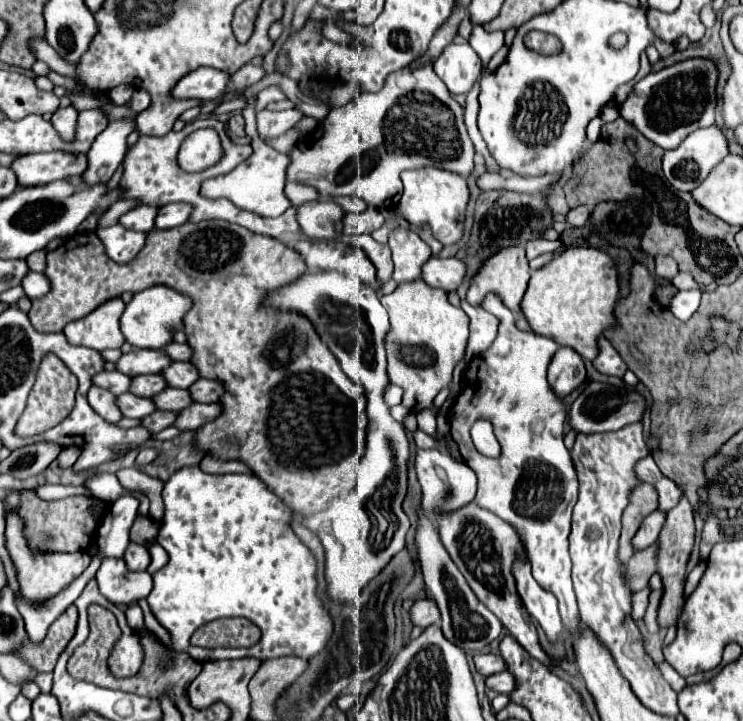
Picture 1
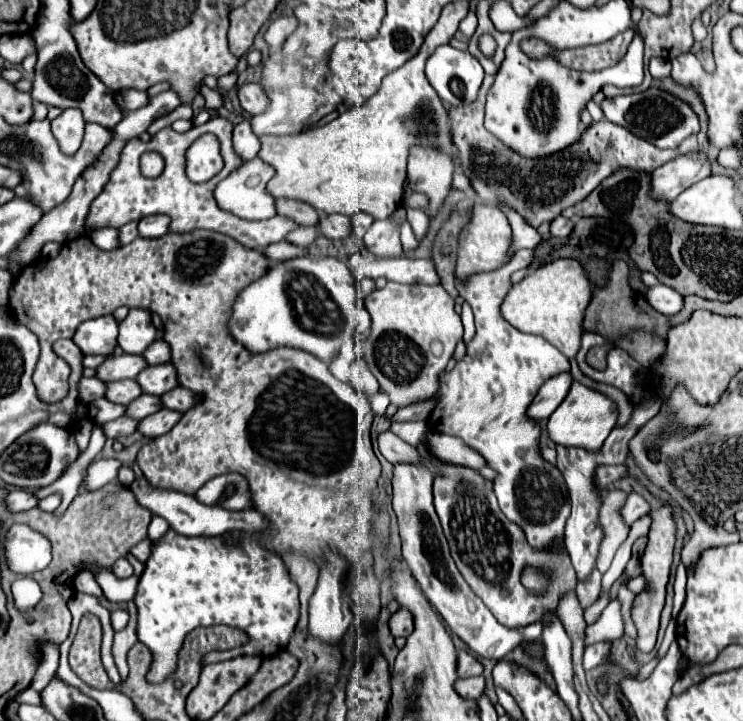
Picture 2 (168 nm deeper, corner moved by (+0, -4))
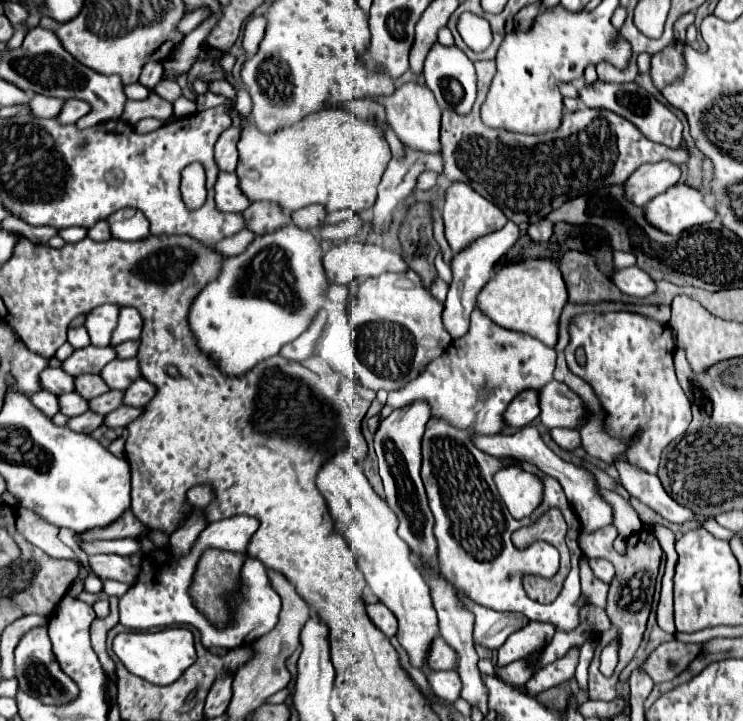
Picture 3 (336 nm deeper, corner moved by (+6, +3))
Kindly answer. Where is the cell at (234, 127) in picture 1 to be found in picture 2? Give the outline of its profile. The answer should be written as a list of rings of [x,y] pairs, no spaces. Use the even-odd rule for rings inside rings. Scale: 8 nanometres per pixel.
[[[242,121],[234,127],[234,135],[232,135],[232,145],[234,145],[234,153],[242,159],[242,161],[250,161],[258,155],[260,151],[260,141],[256,139],[256,135],[250,129],[248,121]]]

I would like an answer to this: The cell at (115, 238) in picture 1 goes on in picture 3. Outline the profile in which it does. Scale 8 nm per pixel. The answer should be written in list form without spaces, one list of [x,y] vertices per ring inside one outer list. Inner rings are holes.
[[[72,226],[72,228],[64,228],[58,232],[66,242],[78,242],[84,240],[88,236],[88,228],[80,228],[80,226]]]

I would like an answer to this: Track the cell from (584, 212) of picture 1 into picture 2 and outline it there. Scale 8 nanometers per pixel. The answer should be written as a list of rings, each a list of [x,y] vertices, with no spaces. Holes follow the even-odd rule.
[[[560,215],[558,219],[554,219],[550,223],[550,235],[552,237],[568,237],[570,231],[572,231],[572,227],[574,227],[574,223],[570,219],[566,219],[566,217]]]

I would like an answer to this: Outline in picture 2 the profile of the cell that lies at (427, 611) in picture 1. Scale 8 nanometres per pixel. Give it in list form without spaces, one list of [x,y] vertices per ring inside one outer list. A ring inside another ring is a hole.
[[[398,609],[398,611],[390,617],[388,625],[390,625],[390,633],[392,633],[394,637],[408,637],[408,635],[412,633],[412,629],[414,629],[412,615],[410,615],[408,609]]]

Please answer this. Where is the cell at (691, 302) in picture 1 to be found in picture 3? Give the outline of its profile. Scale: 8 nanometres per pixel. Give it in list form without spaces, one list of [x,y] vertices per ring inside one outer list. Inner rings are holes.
[[[638,266],[616,270],[610,278],[624,294],[634,298],[646,298],[656,292],[656,282],[648,276],[648,272],[640,270]]]

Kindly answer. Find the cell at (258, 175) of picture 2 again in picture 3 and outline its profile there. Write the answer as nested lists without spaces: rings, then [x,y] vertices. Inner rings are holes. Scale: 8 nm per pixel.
[[[220,172],[216,180],[216,208],[222,212],[244,212],[250,206],[248,196],[240,192],[240,178],[236,172]]]

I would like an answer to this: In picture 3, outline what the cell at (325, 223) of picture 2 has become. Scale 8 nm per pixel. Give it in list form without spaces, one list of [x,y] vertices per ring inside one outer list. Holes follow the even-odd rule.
[[[308,206],[308,208],[300,208],[296,212],[292,212],[292,224],[298,228],[318,228],[326,218],[326,210],[322,206]]]

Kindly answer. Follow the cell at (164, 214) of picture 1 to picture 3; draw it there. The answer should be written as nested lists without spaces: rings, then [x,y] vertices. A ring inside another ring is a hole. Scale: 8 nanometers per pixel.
[[[124,208],[120,212],[114,212],[110,218],[110,230],[112,238],[120,240],[142,240],[144,236],[150,234],[150,222],[140,210],[130,210]]]

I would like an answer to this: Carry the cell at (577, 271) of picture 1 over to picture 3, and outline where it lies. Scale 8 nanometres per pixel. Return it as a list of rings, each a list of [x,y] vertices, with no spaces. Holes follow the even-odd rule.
[[[534,258],[504,266],[480,292],[478,306],[496,324],[510,330],[532,334],[546,346],[554,348],[558,342],[560,314],[566,306],[566,300],[568,292],[558,264],[548,258]]]

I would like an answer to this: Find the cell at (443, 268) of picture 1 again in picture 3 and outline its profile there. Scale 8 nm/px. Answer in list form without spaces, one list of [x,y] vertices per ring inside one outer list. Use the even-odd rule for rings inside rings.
[[[346,240],[324,254],[324,268],[330,282],[350,284],[354,278],[366,280],[382,272],[406,272],[410,266],[394,250]]]

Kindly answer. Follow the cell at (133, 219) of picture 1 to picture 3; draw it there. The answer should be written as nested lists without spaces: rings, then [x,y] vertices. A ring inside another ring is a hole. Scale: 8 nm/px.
[[[102,220],[98,222],[98,224],[94,224],[94,226],[88,230],[88,238],[92,238],[92,240],[108,240],[112,238],[112,236],[110,236],[110,226],[108,226],[108,222]]]

